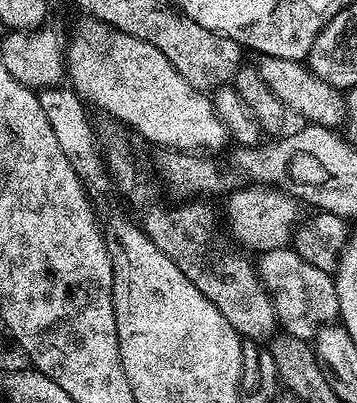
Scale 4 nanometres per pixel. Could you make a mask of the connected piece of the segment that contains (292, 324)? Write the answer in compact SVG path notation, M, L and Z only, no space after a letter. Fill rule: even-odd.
M292 247L265 251L259 257L257 270L261 282L273 296L277 323L290 336L305 340L315 339L320 330L333 325L339 319L340 309L333 275L307 264Z

